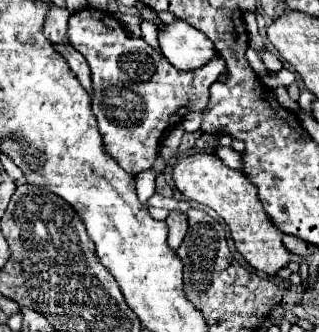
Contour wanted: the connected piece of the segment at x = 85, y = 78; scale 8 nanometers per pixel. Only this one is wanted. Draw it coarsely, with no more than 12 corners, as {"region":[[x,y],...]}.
{"region":[[53,45],[71,71],[91,91],[87,61],[71,45]]}

